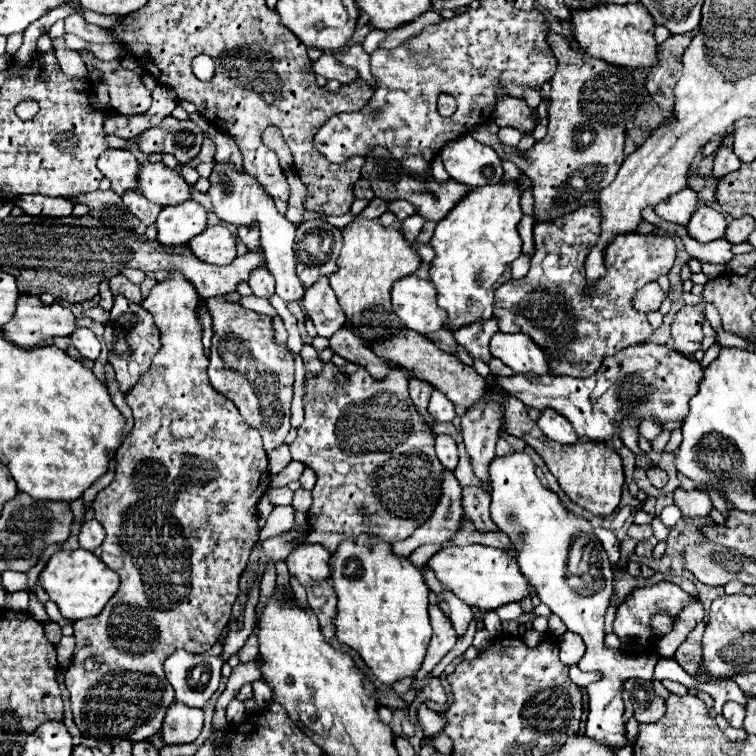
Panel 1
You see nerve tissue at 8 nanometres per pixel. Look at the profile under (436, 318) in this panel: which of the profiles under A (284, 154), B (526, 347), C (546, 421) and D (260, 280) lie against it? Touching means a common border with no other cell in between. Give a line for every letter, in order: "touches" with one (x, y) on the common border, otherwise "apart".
A: apart
B: apart
C: apart
D: apart

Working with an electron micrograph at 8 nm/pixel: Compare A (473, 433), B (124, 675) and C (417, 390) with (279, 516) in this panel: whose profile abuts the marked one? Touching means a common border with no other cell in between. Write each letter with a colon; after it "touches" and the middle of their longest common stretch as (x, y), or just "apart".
A: apart
B: touches (258, 537)
C: apart

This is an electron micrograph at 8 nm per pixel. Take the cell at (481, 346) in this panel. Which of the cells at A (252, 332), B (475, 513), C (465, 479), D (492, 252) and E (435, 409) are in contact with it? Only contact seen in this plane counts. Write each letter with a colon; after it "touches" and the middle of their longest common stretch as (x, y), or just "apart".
A: apart
B: apart
C: apart
D: touches (473, 322)
E: apart

